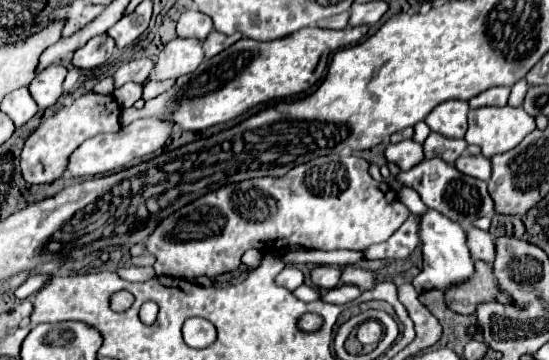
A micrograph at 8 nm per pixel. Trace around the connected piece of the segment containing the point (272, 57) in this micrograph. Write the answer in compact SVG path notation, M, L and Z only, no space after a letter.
M368 25L346 27L342 31L304 27L288 37L264 43L256 41L254 45L252 39L240 39L214 59L206 59L194 73L182 75L170 91L146 101L142 109L122 109L120 123L130 125L142 117L160 117L172 119L184 129L200 133L208 127L232 121L258 105L276 103L308 91L312 85L322 81L330 55L346 45L360 43L366 33Z

